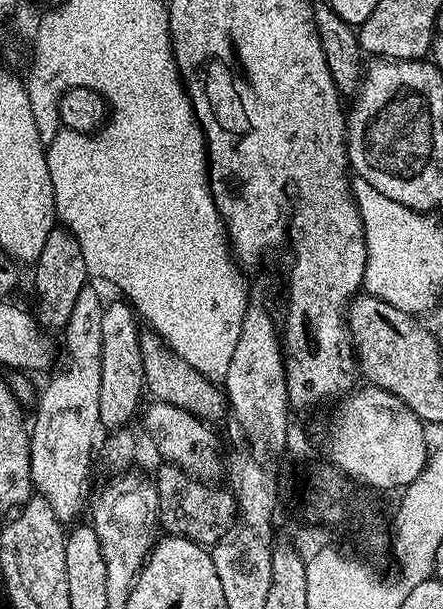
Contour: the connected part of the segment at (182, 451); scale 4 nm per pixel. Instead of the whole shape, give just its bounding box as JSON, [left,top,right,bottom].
[143,401,225,483]

